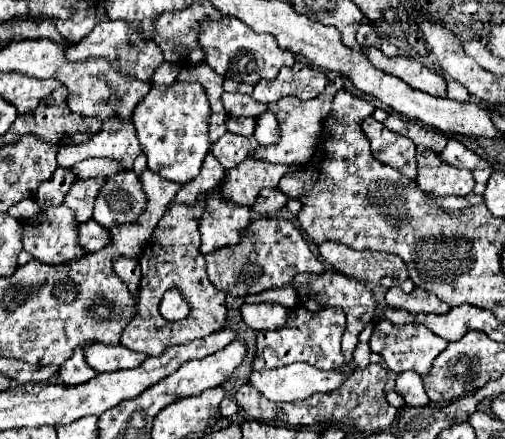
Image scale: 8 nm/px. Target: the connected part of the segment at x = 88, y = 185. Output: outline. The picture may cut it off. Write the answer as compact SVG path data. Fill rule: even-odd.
M89 178L89 180L77 180L73 182L71 190L65 194L63 204L75 212L77 222L87 222L93 216L93 204L95 198L103 186L103 178Z

